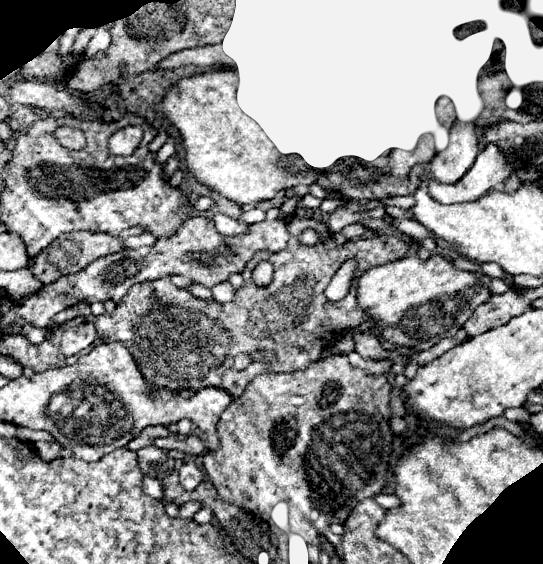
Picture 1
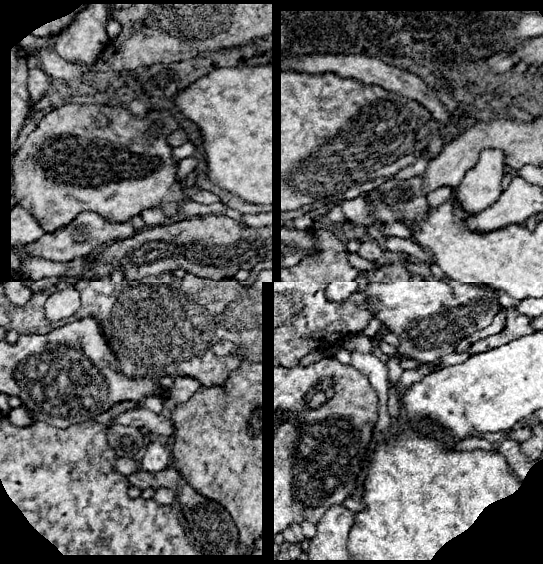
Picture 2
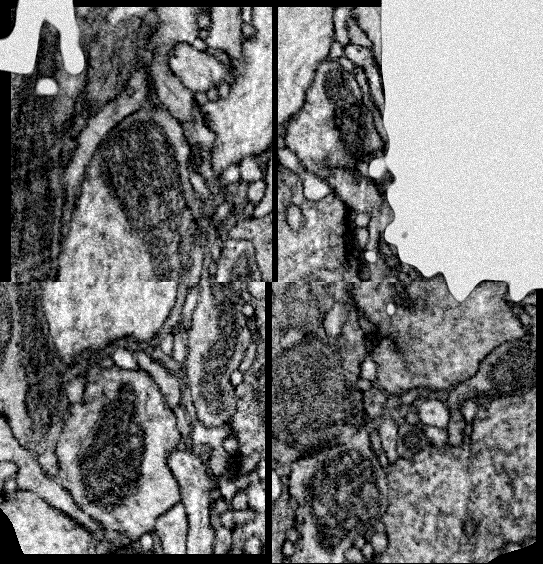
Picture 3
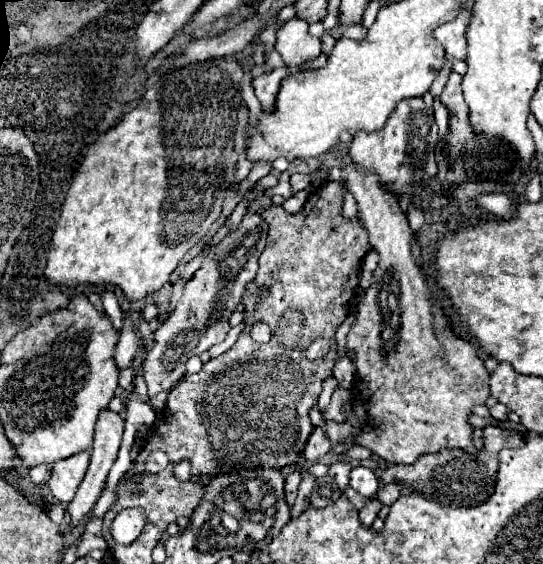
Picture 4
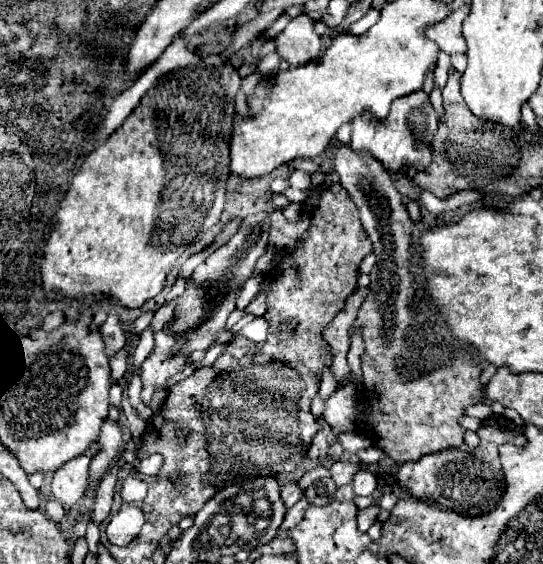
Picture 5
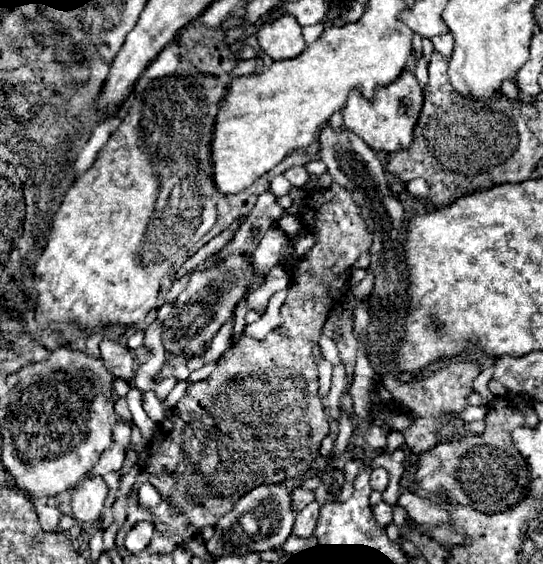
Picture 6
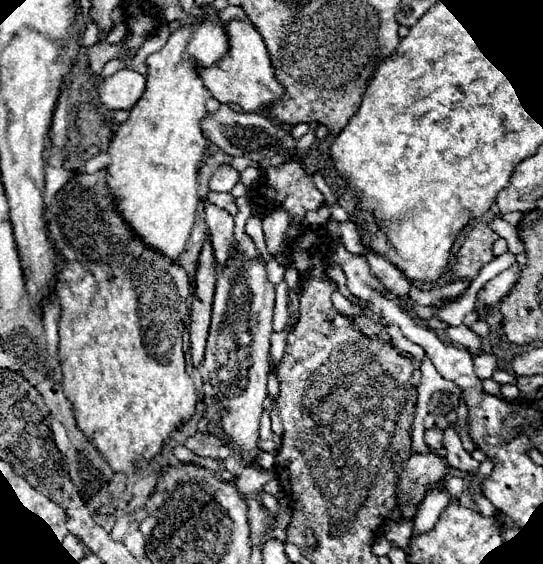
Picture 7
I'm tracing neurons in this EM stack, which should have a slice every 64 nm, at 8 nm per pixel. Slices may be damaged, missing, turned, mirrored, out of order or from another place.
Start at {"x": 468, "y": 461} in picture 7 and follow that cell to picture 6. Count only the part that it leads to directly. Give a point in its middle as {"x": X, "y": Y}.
{"x": 306, "y": 521}

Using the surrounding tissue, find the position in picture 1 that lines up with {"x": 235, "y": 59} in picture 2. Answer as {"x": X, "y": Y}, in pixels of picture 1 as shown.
{"x": 198, "y": 63}

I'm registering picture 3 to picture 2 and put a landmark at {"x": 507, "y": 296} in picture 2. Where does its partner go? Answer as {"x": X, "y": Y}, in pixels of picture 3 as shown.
{"x": 329, "y": 59}

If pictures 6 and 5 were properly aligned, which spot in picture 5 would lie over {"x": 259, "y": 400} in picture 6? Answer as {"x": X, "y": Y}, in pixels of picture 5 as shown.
{"x": 251, "y": 399}

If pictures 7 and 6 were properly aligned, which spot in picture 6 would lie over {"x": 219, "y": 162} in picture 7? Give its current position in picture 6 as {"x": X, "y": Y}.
{"x": 308, "y": 156}

